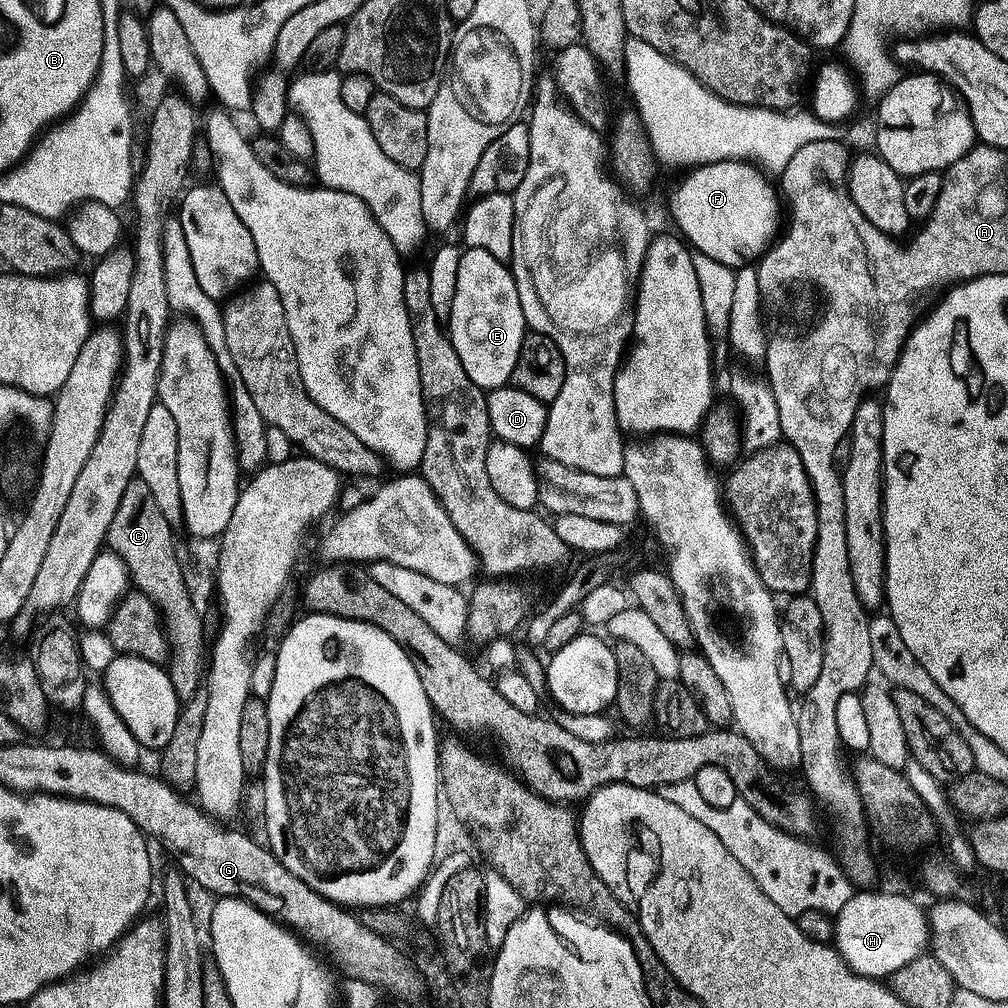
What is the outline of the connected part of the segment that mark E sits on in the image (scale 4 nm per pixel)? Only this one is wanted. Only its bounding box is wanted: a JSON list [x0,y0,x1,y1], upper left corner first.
[446,248,530,393]

